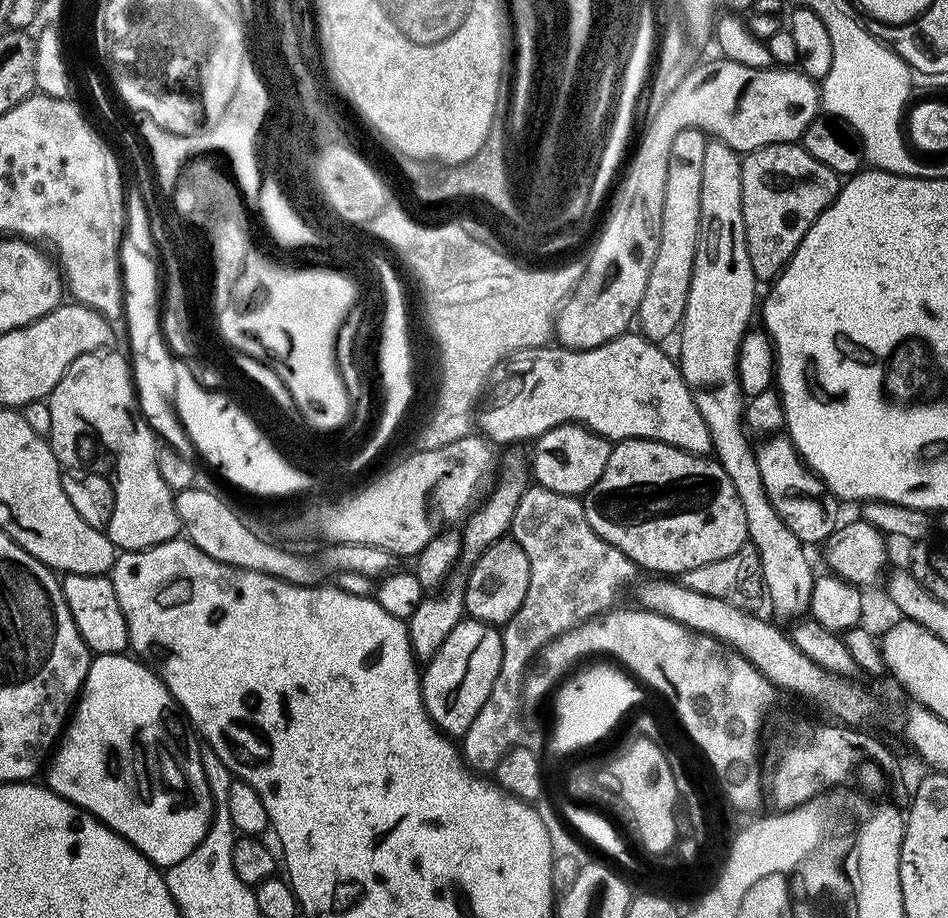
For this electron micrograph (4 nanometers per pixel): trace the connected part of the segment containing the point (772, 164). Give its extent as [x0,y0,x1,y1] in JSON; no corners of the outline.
[741,143,842,282]

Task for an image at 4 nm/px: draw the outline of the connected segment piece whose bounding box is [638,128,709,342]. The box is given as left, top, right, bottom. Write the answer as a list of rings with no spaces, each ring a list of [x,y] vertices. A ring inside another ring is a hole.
[[[687,128],[670,146],[670,170],[666,174],[666,202],[662,209],[661,246],[646,282],[645,296],[638,313],[639,331],[645,339],[664,342],[684,320],[686,298],[698,246],[700,207],[702,206],[702,165],[706,159],[709,137],[698,128]]]

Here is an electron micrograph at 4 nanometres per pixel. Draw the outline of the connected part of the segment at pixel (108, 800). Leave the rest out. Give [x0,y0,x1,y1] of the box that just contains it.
[46,654,214,870]

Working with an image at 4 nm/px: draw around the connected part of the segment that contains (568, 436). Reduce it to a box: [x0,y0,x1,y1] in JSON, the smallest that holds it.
[530,424,612,497]

